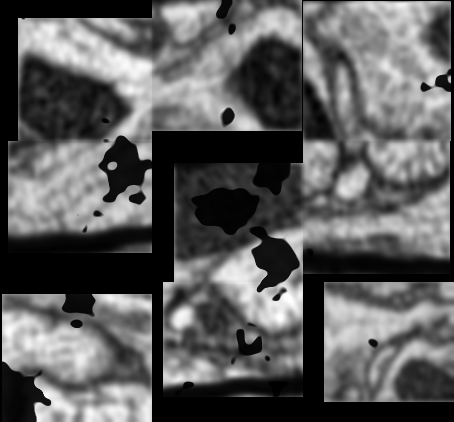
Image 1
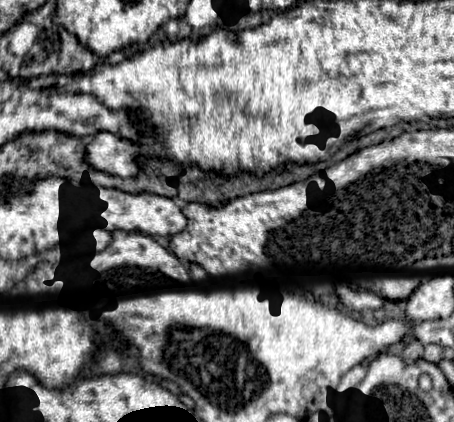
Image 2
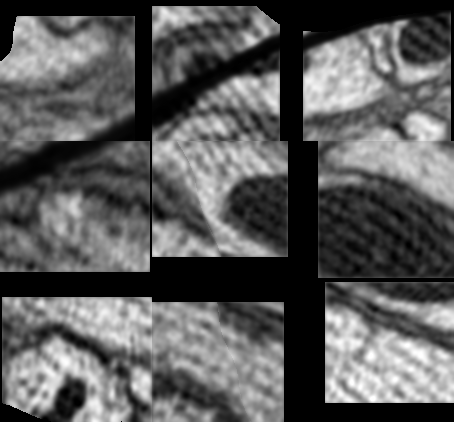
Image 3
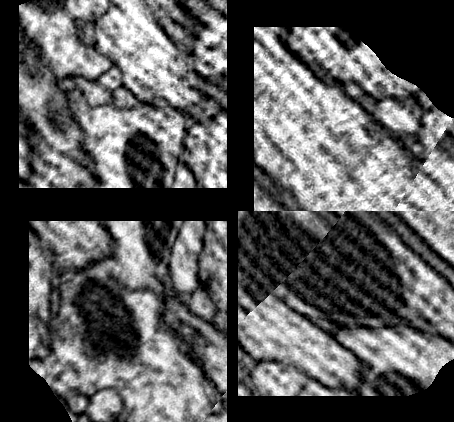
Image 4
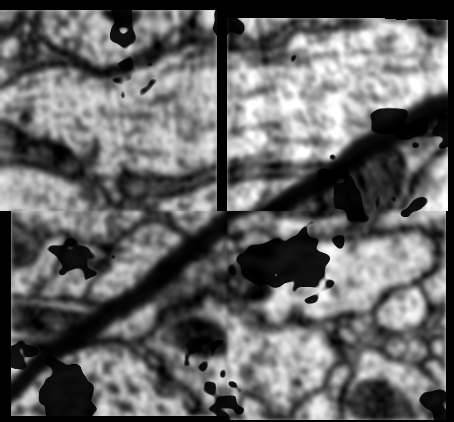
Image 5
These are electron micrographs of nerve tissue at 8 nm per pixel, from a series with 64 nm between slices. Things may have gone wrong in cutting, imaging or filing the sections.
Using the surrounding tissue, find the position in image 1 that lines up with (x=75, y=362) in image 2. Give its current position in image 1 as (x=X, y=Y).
(x=82, y=365)

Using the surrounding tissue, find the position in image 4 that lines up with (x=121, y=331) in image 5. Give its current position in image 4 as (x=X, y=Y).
(x=62, y=252)

